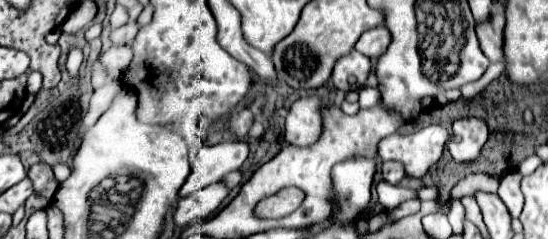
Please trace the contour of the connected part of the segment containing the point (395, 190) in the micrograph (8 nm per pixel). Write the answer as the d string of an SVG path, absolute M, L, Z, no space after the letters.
M386 181L378 183L376 191L378 191L378 197L380 197L378 201L380 201L380 205L384 207L384 211L392 211L394 207L402 205L404 201L410 201L410 199L416 199L416 197L418 197L416 191L406 189L406 187L400 187L400 185L394 187L394 185L386 183Z

